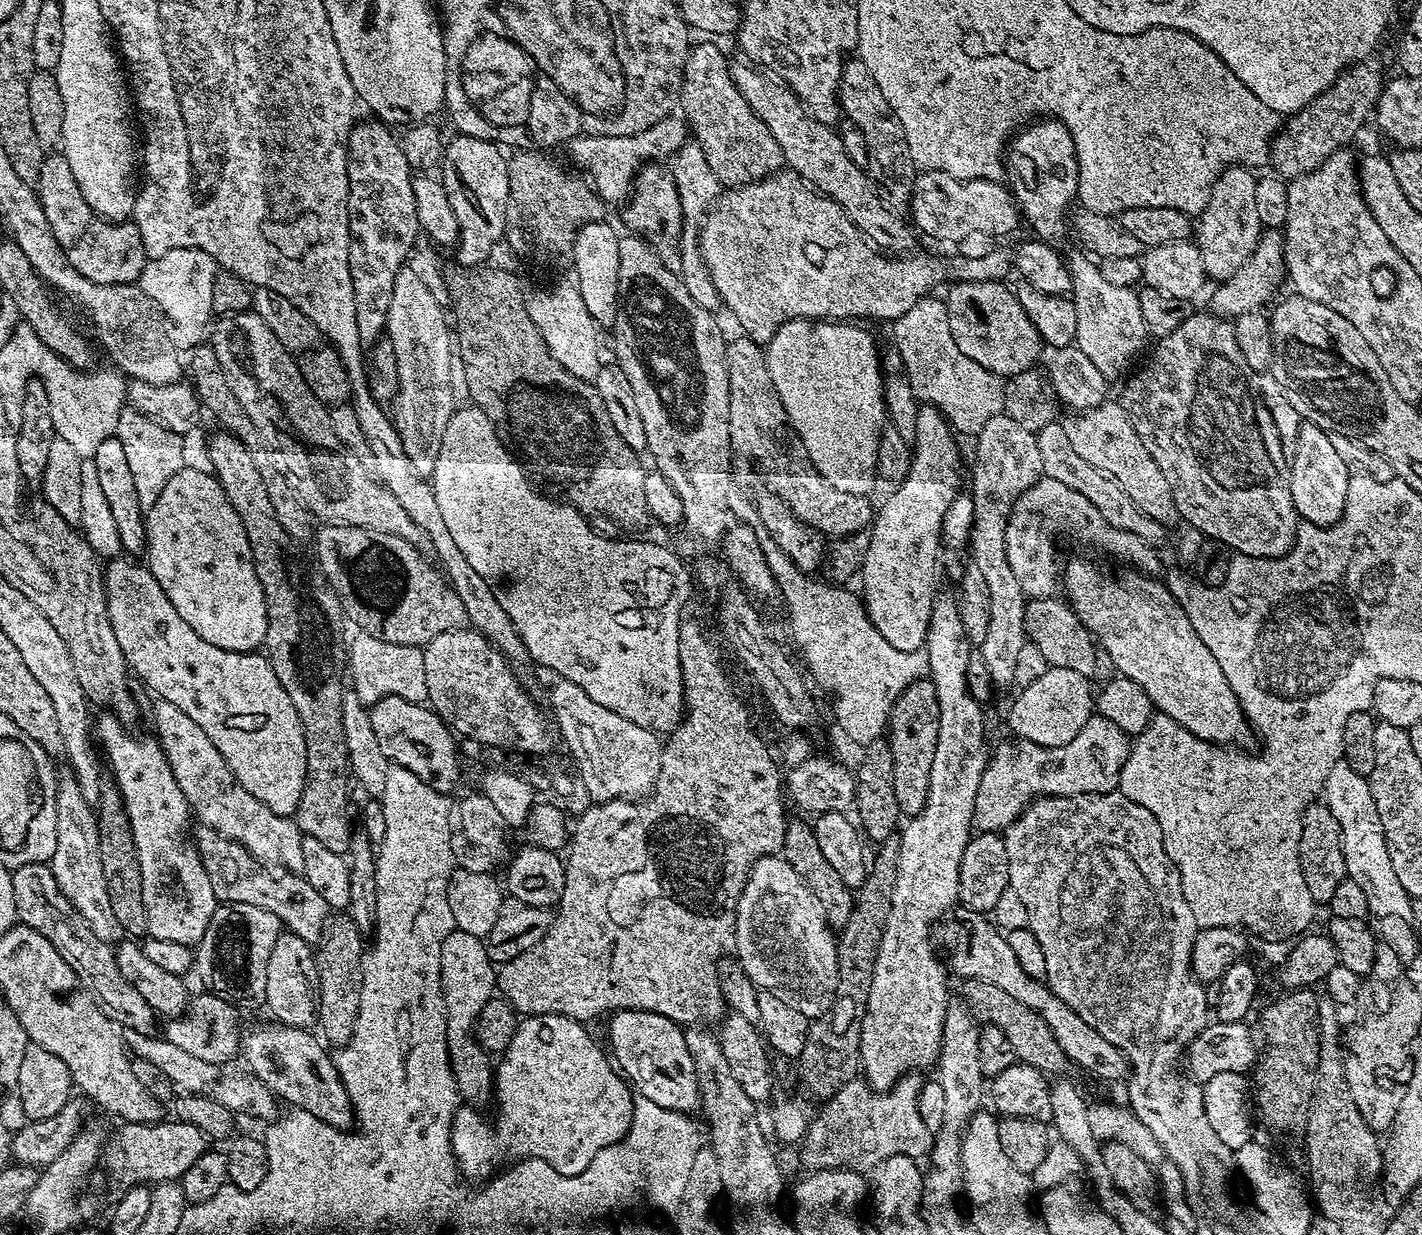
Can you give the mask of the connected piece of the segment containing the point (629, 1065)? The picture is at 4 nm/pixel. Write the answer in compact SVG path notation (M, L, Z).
M616 1010L611 1013L612 1021L608 1024L608 1040L612 1043L610 1056L615 1067L626 1077L629 1085L634 1086L639 1095L650 1098L650 1102L658 1102L666 1110L674 1110L692 1114L701 1107L700 1080L696 1076L694 1058L690 1054L690 1046L684 1037L685 1029L670 1018L653 1012L639 1010Z

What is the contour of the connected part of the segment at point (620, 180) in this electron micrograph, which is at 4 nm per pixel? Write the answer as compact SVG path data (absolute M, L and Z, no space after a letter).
M673 114L662 122L654 122L633 136L578 136L571 141L572 160L590 181L595 193L605 205L623 205L631 191L636 173L649 162L664 162L676 155L689 139L690 129L679 115Z

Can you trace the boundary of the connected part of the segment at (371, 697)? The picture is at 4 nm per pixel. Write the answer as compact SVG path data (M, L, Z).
M360 632L348 648L348 672L352 675L351 691L365 706L376 704L384 696L401 696L408 702L421 705L427 701L423 647L398 646L394 642L382 642L382 638Z

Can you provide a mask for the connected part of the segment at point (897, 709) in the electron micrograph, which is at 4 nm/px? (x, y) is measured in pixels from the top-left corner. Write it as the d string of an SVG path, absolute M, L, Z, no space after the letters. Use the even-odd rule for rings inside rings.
M931 679L915 680L902 690L892 707L886 732L893 752L895 797L901 813L911 818L926 806L930 766L934 762L934 746L938 742L938 694L934 694Z

